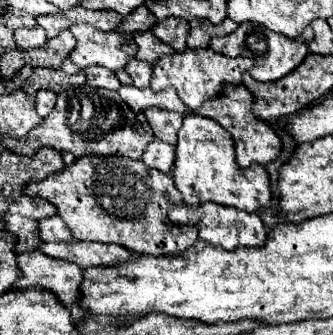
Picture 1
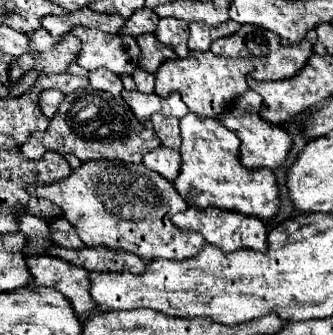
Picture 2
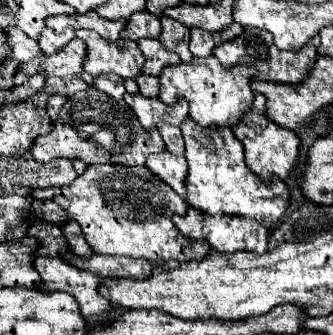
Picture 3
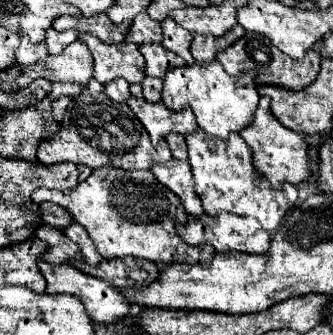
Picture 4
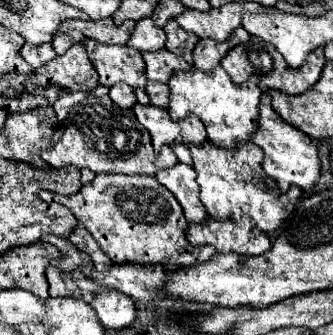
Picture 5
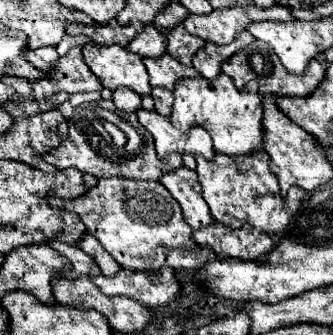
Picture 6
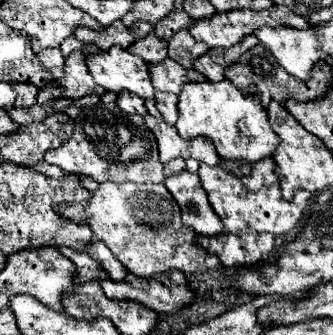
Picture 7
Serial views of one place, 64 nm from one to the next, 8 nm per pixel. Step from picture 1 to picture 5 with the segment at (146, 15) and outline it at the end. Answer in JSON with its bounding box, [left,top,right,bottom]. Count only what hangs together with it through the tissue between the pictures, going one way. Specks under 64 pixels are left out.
[128,18,166,52]

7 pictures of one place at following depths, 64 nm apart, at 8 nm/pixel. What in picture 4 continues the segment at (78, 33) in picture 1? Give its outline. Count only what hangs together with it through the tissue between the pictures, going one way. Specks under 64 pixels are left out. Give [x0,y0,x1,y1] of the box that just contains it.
[80,34,144,84]

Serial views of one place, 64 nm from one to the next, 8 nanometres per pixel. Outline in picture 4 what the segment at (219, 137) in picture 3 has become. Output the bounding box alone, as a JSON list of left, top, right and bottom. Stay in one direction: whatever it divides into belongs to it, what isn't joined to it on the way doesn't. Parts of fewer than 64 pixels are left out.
[186,132,294,232]

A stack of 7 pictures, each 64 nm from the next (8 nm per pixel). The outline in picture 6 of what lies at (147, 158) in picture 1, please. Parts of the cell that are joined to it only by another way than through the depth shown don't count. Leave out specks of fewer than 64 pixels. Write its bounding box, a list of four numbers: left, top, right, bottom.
[160,166,214,230]

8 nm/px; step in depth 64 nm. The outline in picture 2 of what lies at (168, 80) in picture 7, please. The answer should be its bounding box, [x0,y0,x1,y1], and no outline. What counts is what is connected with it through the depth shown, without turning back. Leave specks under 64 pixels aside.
[136,34,178,74]

